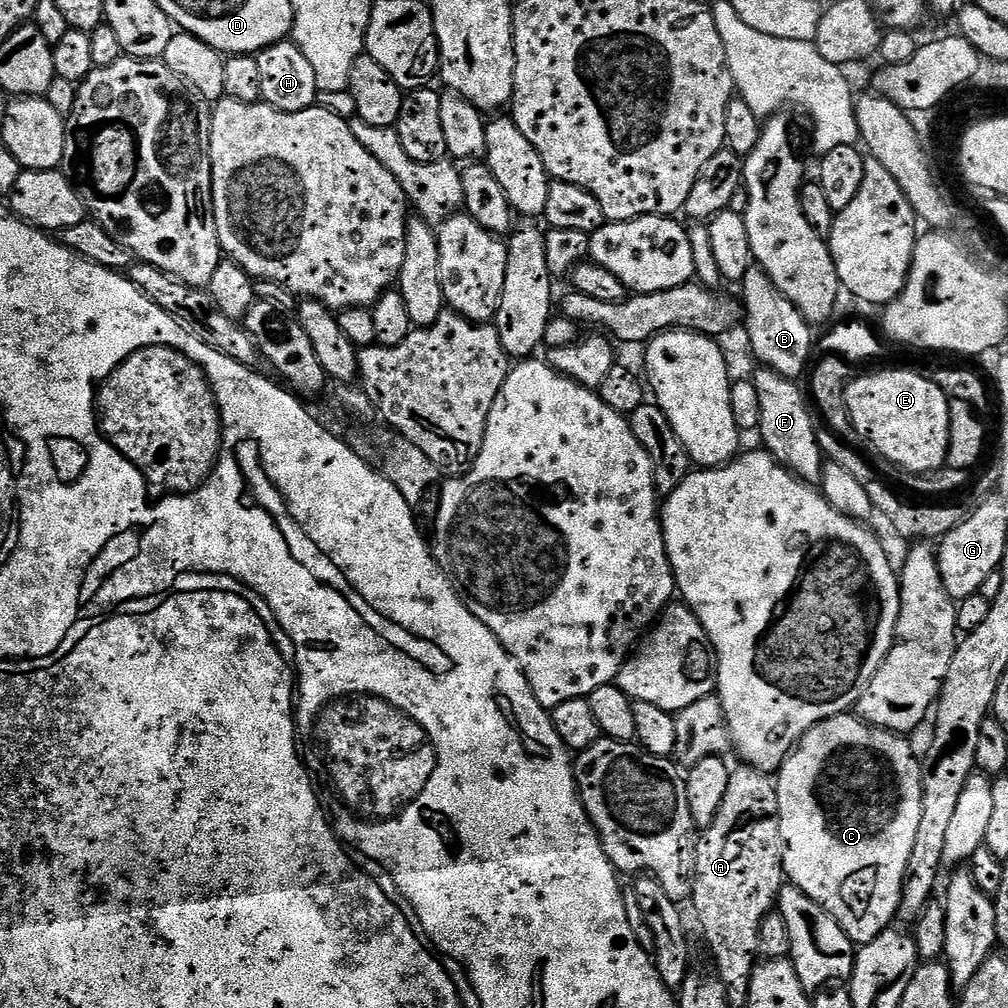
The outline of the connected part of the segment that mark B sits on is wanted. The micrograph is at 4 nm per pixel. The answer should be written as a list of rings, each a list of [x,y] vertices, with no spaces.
[[[753,266],[746,270],[742,287],[744,287],[742,328],[743,331],[748,331],[748,340],[752,343],[753,354],[760,359],[759,363],[763,367],[773,368],[774,371],[782,374],[788,380],[800,378],[804,372],[804,367],[806,367],[806,372],[813,359],[813,325],[797,310],[794,302],[790,302],[790,298],[786,298],[786,294],[782,294],[778,290],[778,286],[774,286],[772,279],[760,267]]]

